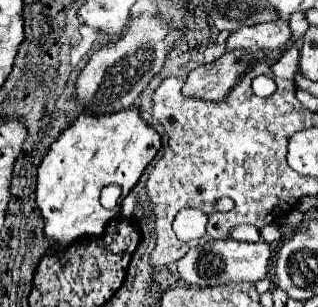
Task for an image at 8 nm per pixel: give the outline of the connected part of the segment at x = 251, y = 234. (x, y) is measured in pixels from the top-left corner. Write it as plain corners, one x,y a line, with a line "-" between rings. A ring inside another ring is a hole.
235,226
235,228
229,232
229,238
247,240
247,242
257,242
257,240
261,240
259,230
257,230
255,226

